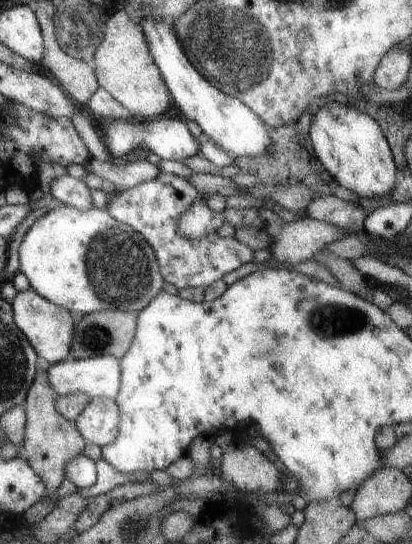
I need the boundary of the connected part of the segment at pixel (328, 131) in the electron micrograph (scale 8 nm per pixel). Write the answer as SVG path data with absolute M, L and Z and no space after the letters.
M331 101L313 115L309 137L315 155L327 173L361 200L363 197L385 197L385 193L393 189L396 167L391 150L379 125L367 113L357 111L352 105L341 105L340 101Z

